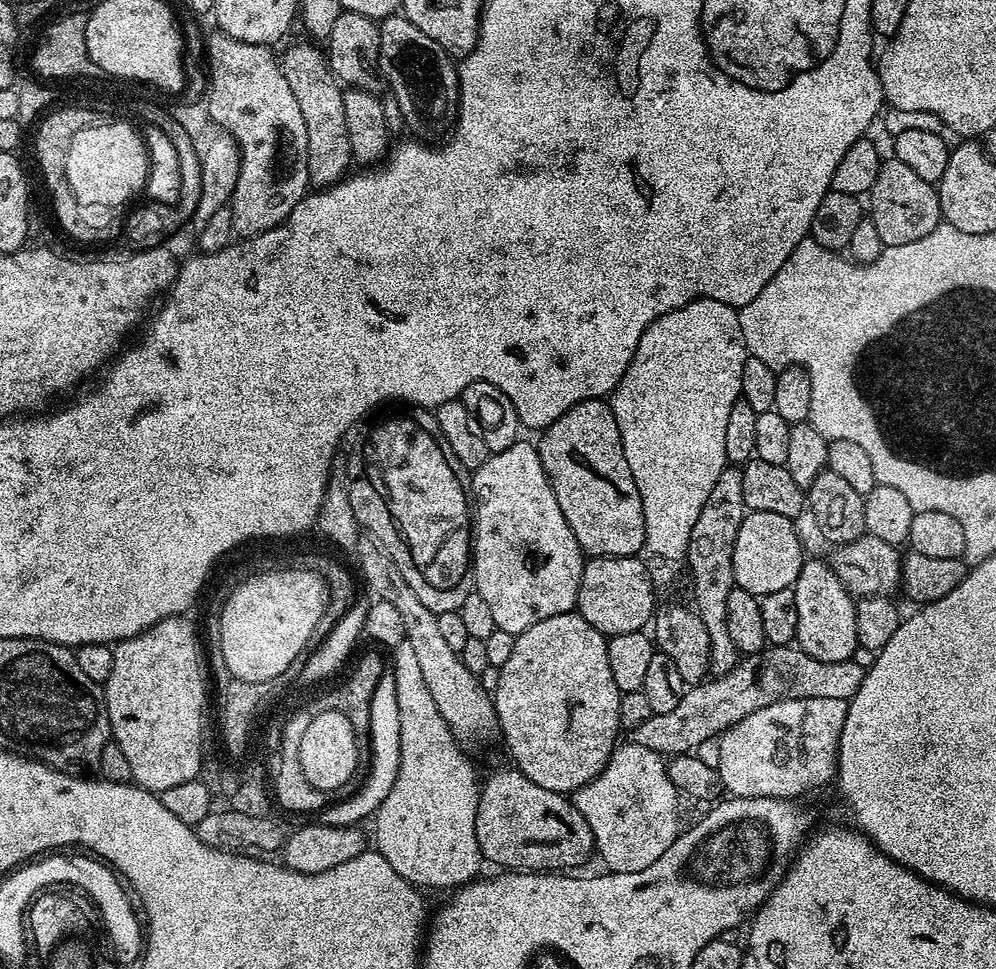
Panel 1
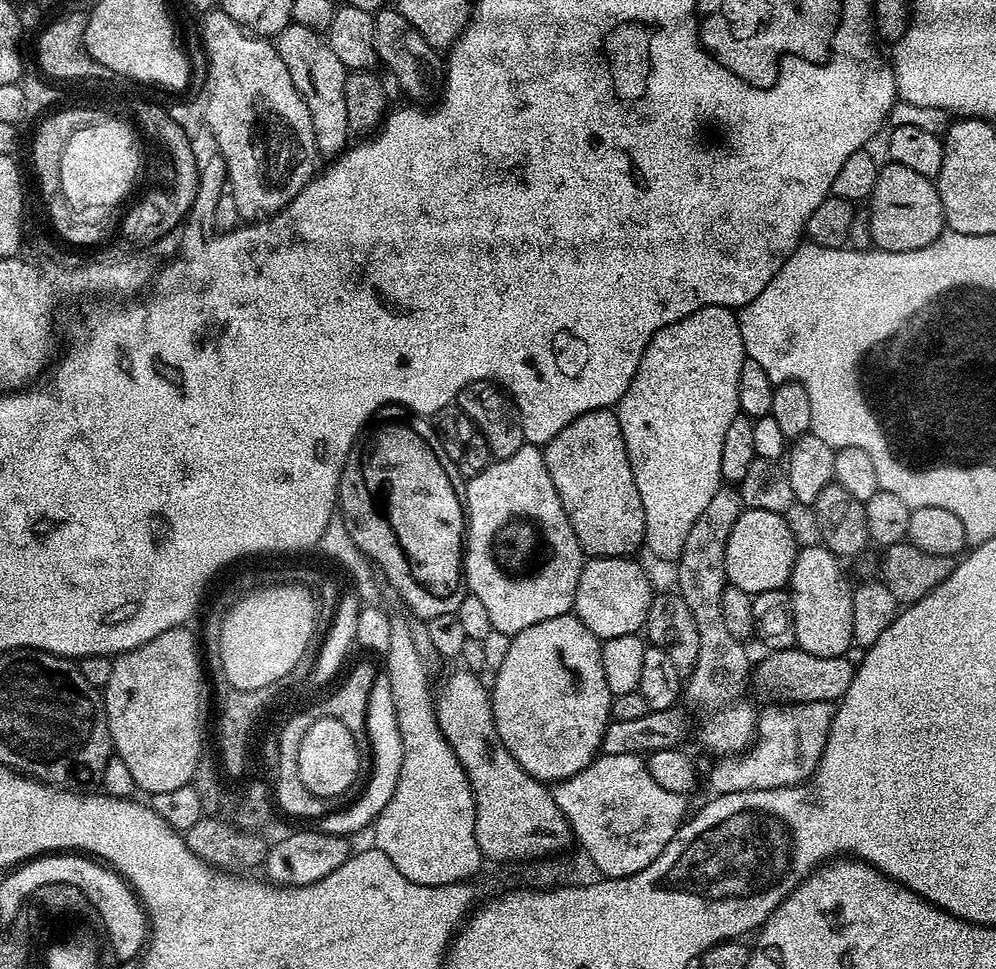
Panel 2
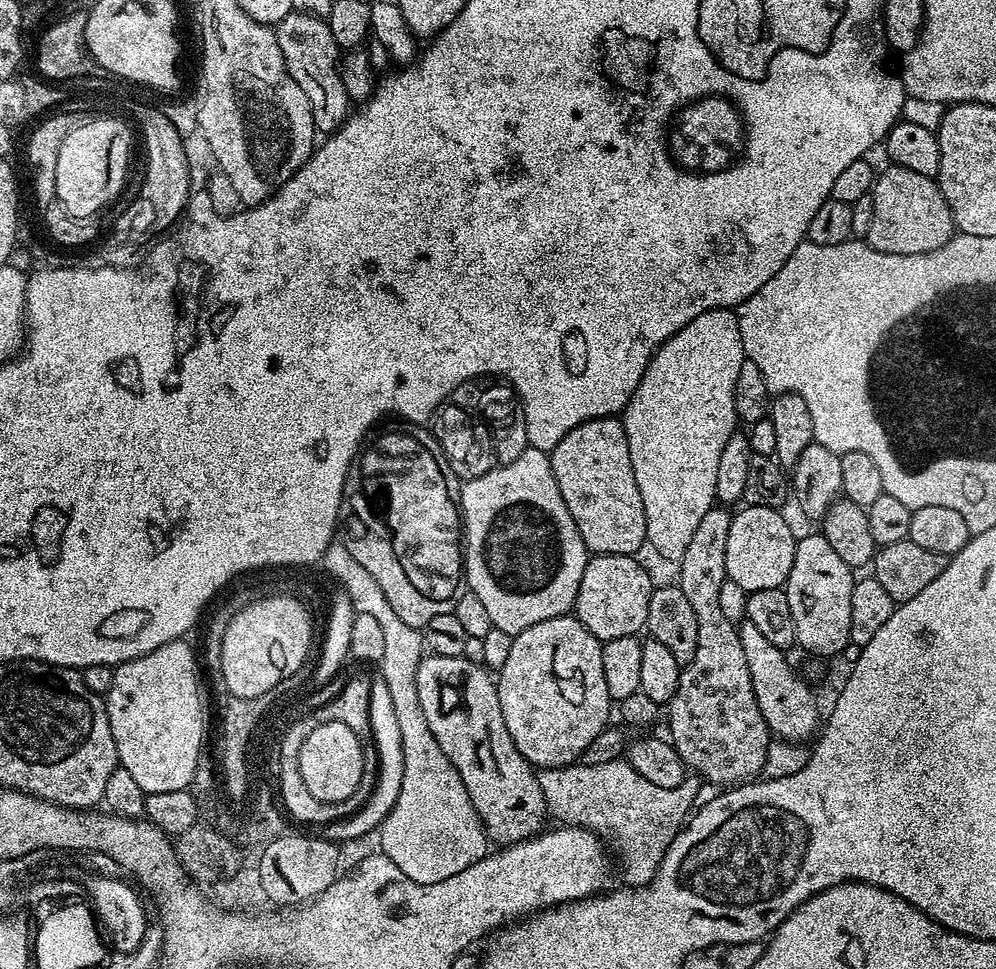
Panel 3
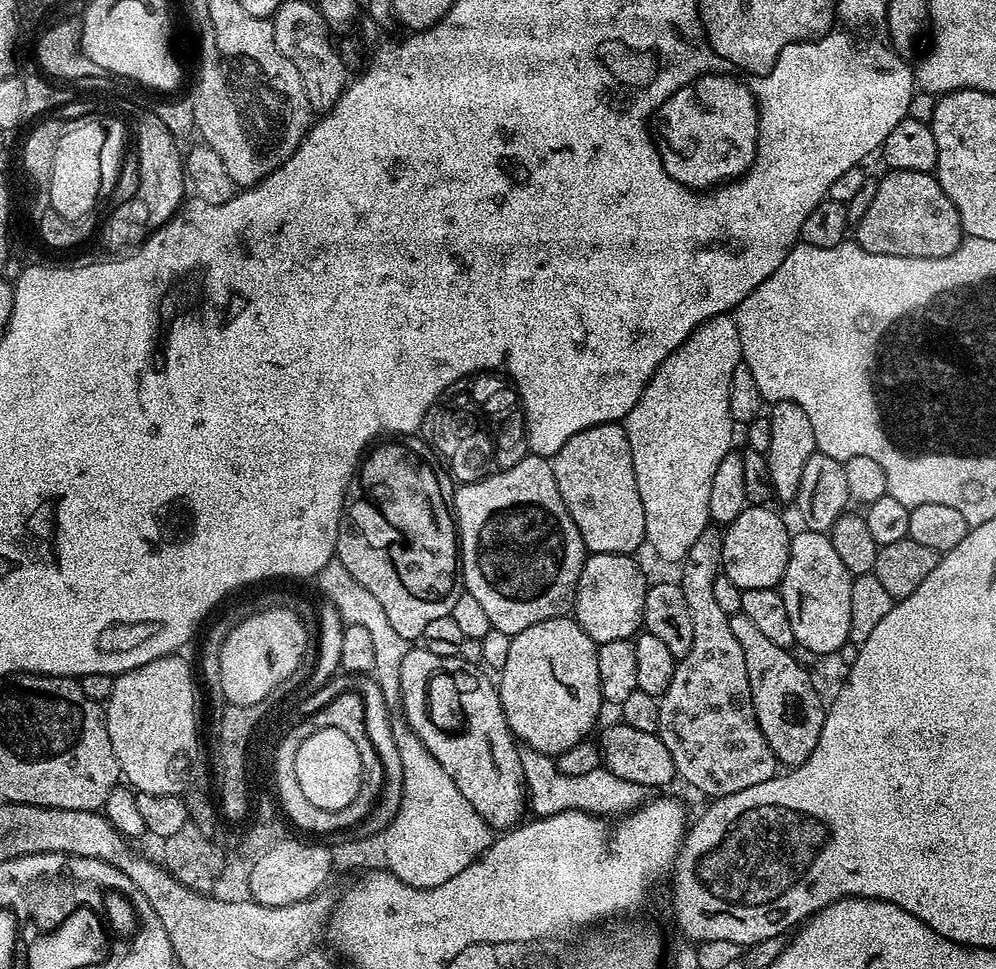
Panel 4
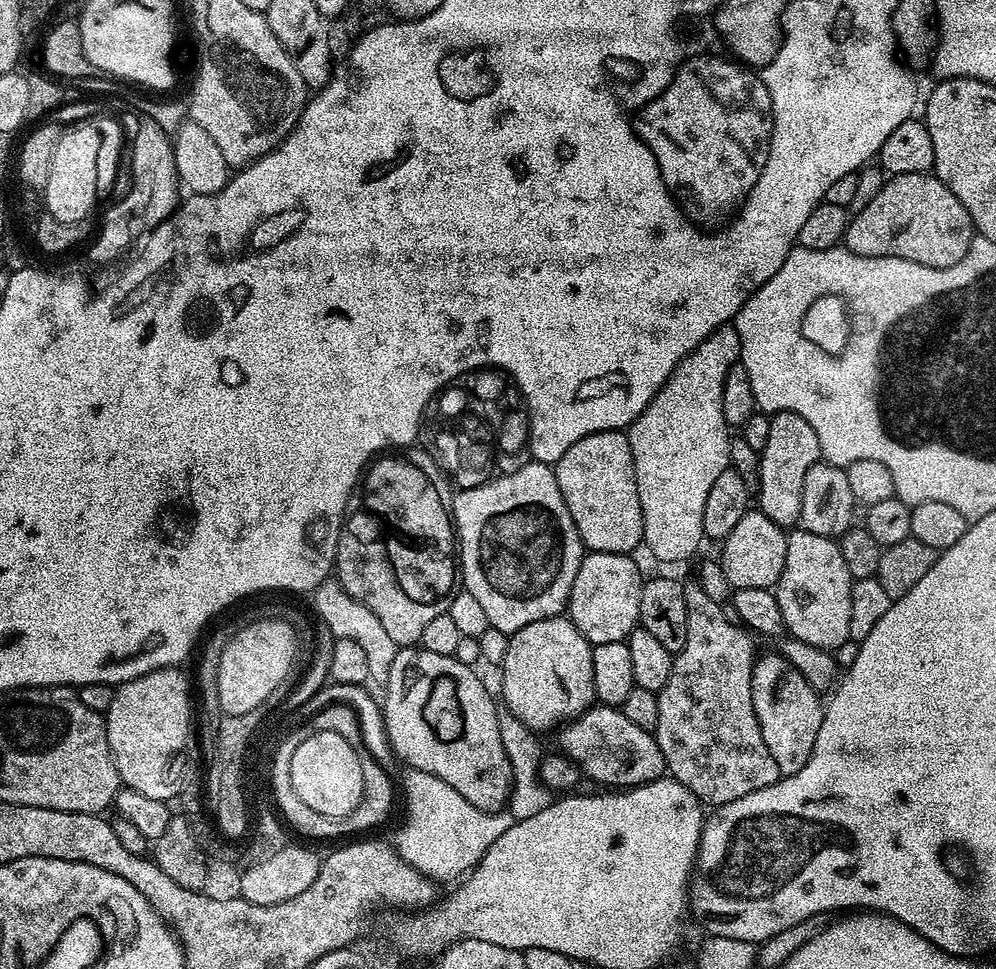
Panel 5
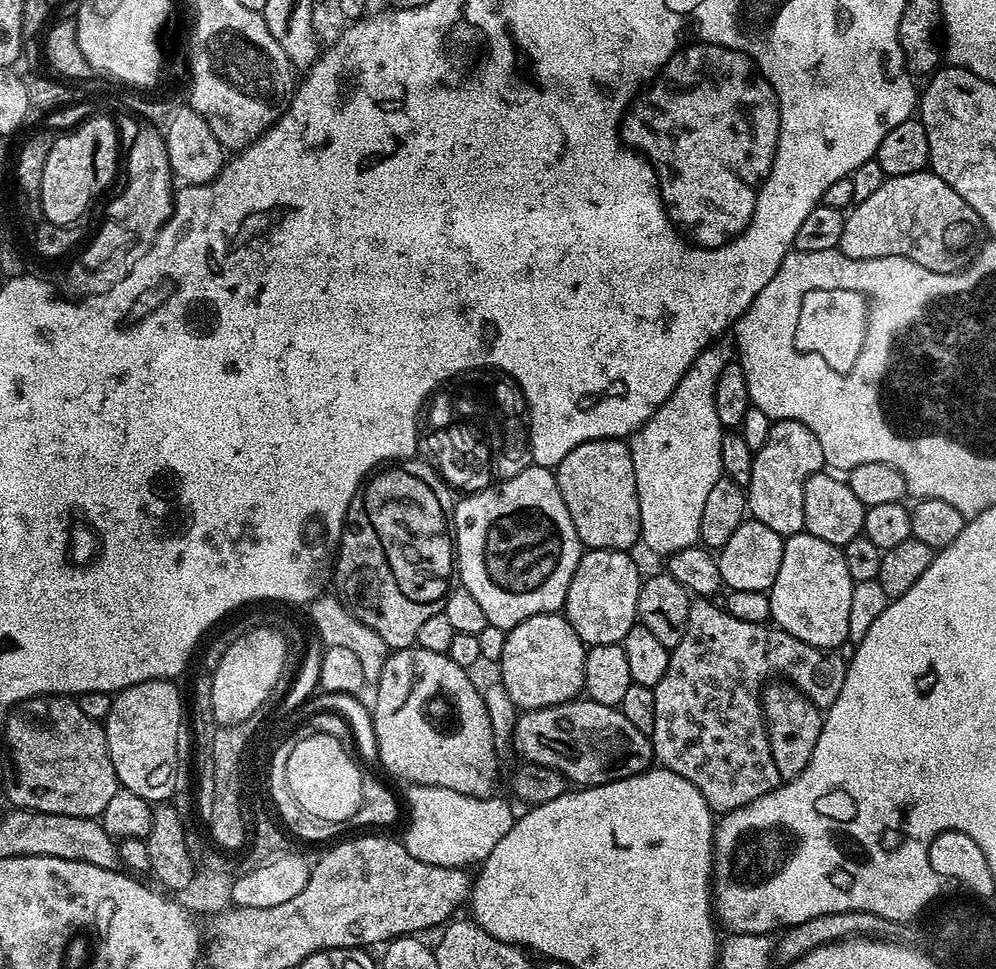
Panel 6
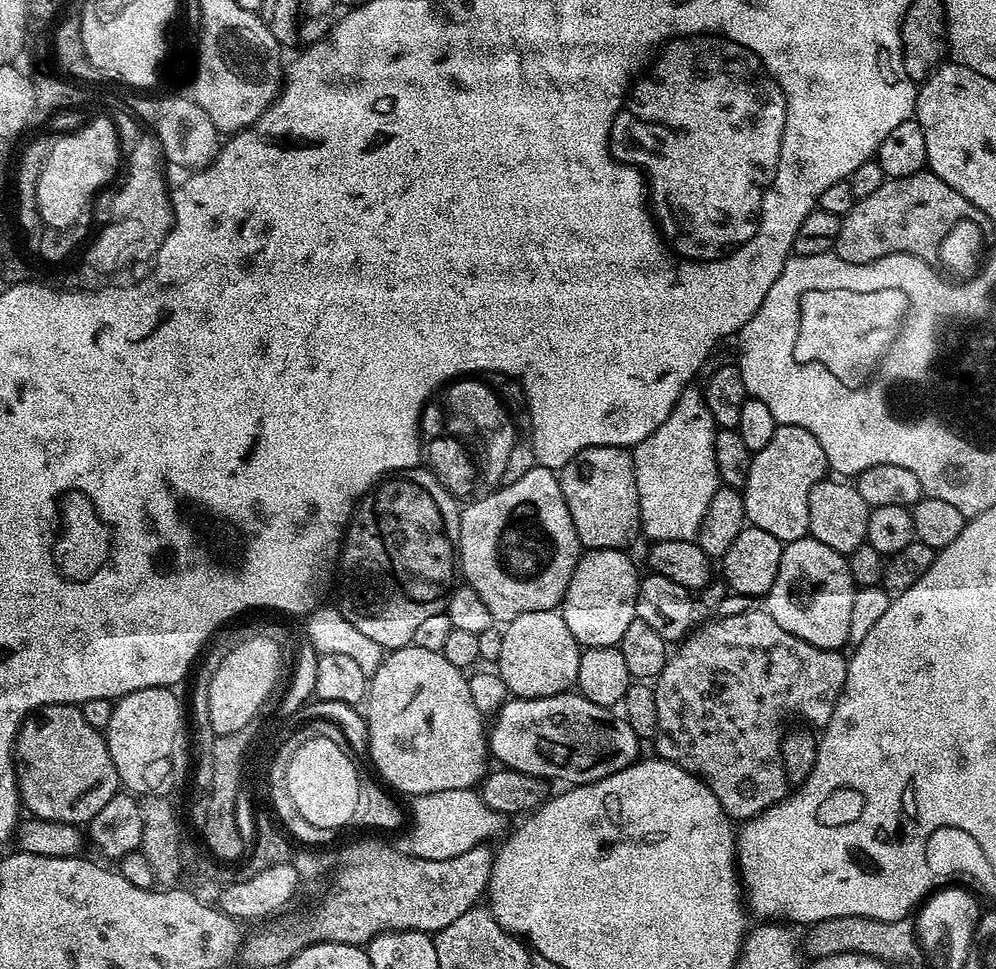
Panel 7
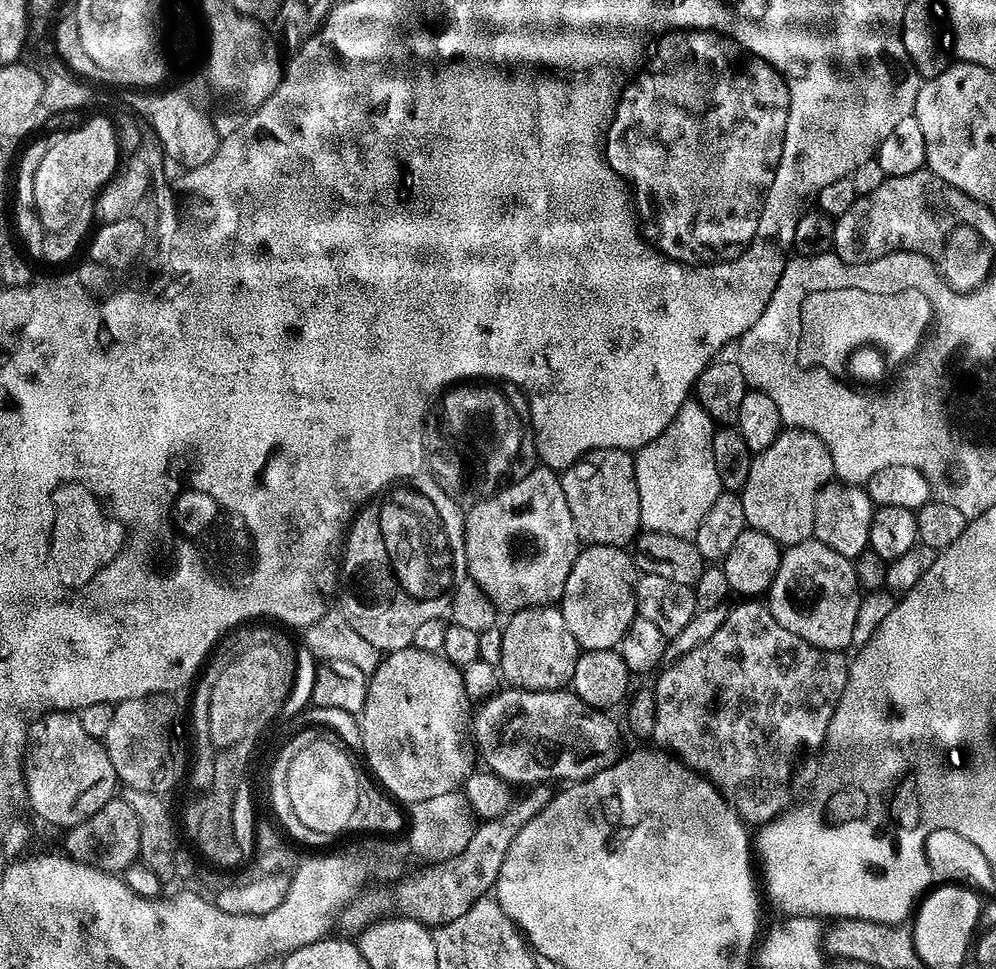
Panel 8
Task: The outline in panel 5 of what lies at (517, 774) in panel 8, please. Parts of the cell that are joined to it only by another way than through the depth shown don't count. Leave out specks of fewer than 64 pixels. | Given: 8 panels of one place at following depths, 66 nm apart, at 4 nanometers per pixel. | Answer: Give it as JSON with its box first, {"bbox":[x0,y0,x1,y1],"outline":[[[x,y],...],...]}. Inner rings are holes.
{"bbox":[555,706,666,789],"outline":[[[593,706],[582,713],[574,720],[569,720],[563,726],[555,729],[557,753],[563,753],[573,761],[585,777],[589,776],[592,780],[604,784],[600,786],[615,786],[617,789],[637,788],[639,784],[654,782],[665,775],[666,769],[662,750],[658,746],[653,733],[642,730],[641,727],[634,725],[626,714],[612,706]]]}

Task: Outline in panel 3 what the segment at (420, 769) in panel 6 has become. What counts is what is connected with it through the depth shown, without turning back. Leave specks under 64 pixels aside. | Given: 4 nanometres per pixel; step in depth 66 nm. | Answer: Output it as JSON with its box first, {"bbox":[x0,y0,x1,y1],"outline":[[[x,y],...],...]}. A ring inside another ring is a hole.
{"bbox":[416,654,549,846],"outline":[[[428,654],[418,665],[416,685],[422,714],[426,714],[426,726],[430,726],[430,734],[438,738],[442,754],[446,754],[458,770],[466,786],[466,794],[470,794],[470,802],[474,802],[474,810],[484,824],[484,832],[489,841],[496,846],[507,846],[529,840],[531,836],[539,836],[545,831],[544,816],[547,817],[549,811],[538,786],[538,772],[526,758],[522,758],[522,754],[518,754],[518,746],[514,746],[514,738],[510,738],[510,730],[506,730],[502,706],[498,706],[498,690],[493,673],[468,661],[464,656]]]}

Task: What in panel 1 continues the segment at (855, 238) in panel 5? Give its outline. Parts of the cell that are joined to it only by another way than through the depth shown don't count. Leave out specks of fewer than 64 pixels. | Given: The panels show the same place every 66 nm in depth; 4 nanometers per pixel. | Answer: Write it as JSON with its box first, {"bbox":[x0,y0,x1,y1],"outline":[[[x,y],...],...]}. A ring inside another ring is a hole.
{"bbox":[870,158,942,246],"outline":[[[895,158],[885,159],[881,163],[870,199],[870,218],[878,229],[878,238],[882,238],[886,246],[906,246],[906,242],[918,242],[918,238],[924,238],[942,223],[939,191],[930,182],[922,182],[922,178],[918,178],[906,162]]]}

